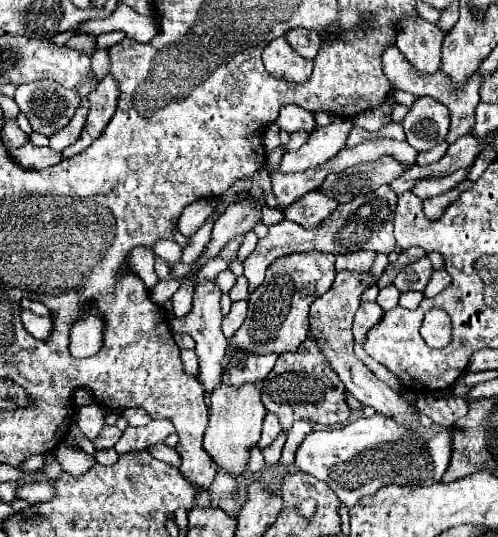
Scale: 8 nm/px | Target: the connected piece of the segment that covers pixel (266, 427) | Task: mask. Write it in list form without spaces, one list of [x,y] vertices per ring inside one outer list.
[[[267,415],[267,419],[263,421],[263,435],[261,435],[261,441],[259,441],[259,447],[263,449],[263,447],[269,447],[275,439],[277,439],[277,435],[281,433],[281,425],[279,425],[279,421],[277,421],[277,415]]]

